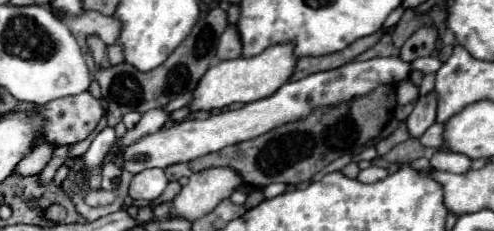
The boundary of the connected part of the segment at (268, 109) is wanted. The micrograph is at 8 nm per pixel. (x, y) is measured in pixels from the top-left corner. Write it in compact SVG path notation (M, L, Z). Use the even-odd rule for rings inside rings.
M385 57L385 59L363 61L363 63L351 61L343 67L331 69L331 71L307 75L299 81L285 83L275 95L261 99L261 101L247 103L245 107L241 107L237 111L221 111L221 113L209 115L207 119L187 119L187 121L175 123L167 129L163 127L151 135L145 135L143 139L137 139L133 145L123 149L121 169L135 175L143 169L169 167L175 163L185 163L185 161L203 157L203 155L219 151L227 145L235 145L235 143L247 141L247 139L255 139L257 135L263 135L263 133L267 133L273 127L279 127L283 123L291 123L291 121L297 121L301 117L307 117L313 109L317 109L321 105L335 105L335 103L349 101L357 95L367 95L379 83L401 83L409 77L409 71L411 71L411 63L407 63L399 57ZM365 71L375 71L379 81L375 83L369 79L361 79L361 73L365 73Z

